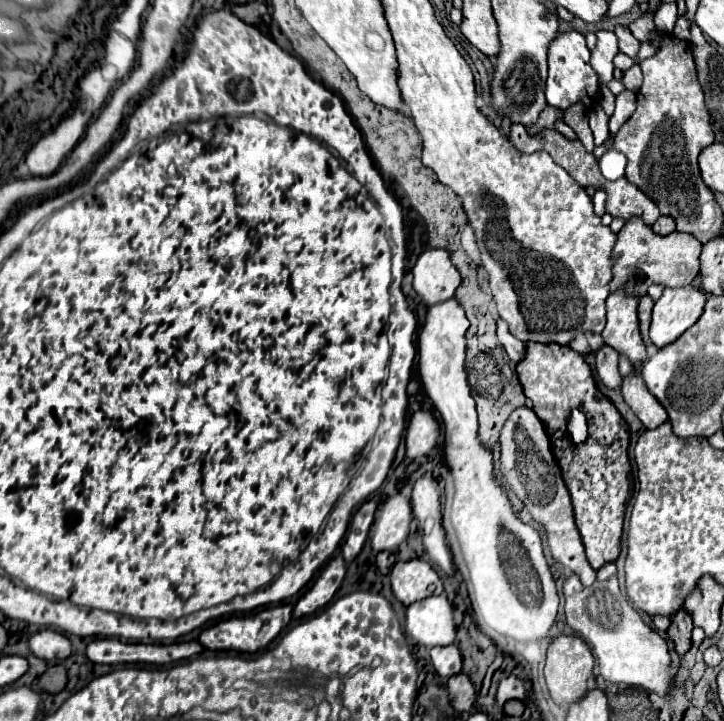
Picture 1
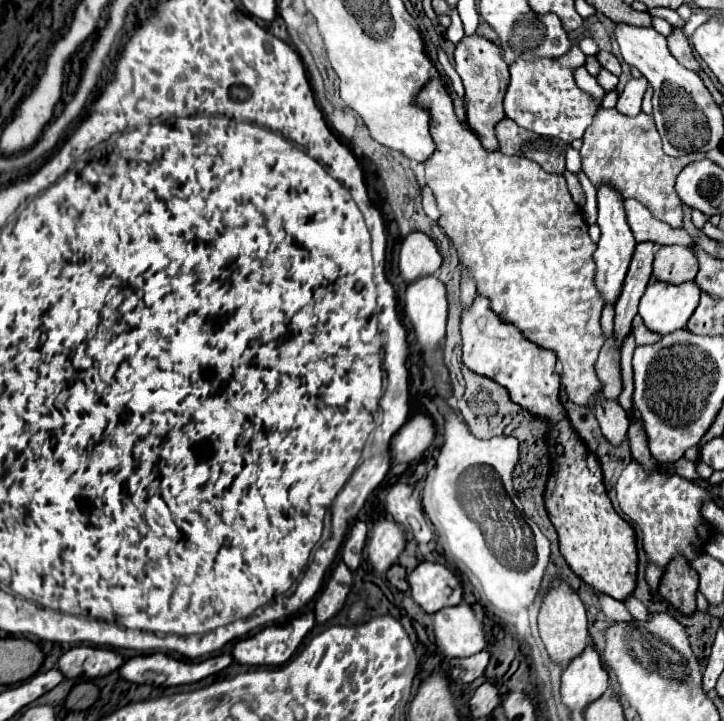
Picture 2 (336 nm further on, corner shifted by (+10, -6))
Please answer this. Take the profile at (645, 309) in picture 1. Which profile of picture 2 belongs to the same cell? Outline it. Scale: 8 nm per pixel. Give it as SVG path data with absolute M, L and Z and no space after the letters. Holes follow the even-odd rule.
M640 315L634 317L634 323L632 323L632 333L636 337L636 343L638 345L646 345L646 343L656 343L662 339L662 335L654 333L654 331L648 331L648 327L644 325L644 321L640 319Z

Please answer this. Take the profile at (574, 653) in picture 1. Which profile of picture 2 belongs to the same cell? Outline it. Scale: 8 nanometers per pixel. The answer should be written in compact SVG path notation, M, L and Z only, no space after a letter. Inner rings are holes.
M560 577L552 579L550 589L544 595L540 615L538 615L538 627L540 627L540 637L546 645L546 651L552 657L552 661L556 661L556 663L562 663L562 665L568 663L568 659L574 659L586 647L586 641L588 641L586 609L582 605L578 593L572 591L572 587Z

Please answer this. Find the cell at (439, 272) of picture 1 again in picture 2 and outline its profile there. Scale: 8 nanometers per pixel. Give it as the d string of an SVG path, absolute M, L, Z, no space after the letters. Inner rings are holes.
M420 231L408 233L400 249L400 277L410 283L420 275L432 275L438 271L442 257L436 249L436 243Z

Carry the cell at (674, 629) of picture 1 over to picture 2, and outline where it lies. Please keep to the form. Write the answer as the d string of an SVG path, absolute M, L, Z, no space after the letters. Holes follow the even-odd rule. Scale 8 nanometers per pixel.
M676 555L672 563L664 569L660 579L660 595L668 599L674 607L680 607L686 615L692 615L696 609L696 591L698 591L698 575L690 567L688 559Z

